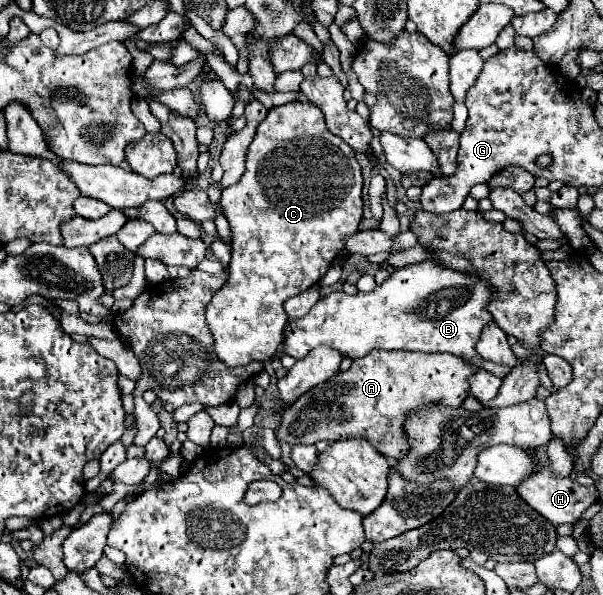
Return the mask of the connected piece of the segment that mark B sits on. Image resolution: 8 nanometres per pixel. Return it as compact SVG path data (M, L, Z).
M426 260L396 270L382 286L376 286L376 290L368 294L358 292L356 296L348 296L344 292L332 292L320 298L304 318L288 322L284 330L284 352L296 360L320 344L336 348L350 358L366 356L376 348L448 352L504 378L512 368L490 364L476 352L484 326L494 322L494 316L488 312L492 292L492 282L482 276Z

